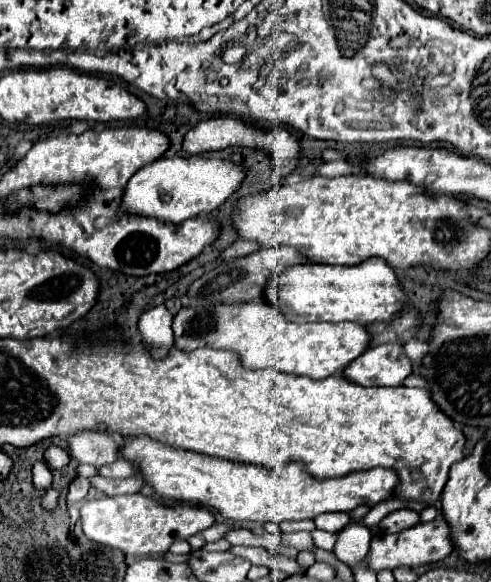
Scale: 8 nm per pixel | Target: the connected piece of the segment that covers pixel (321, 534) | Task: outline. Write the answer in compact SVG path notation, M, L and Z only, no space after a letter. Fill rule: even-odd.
M314 529L310 535L312 535L316 547L326 549L326 551L332 551L332 547L334 547L334 543L336 543L336 533L326 533L326 531Z

